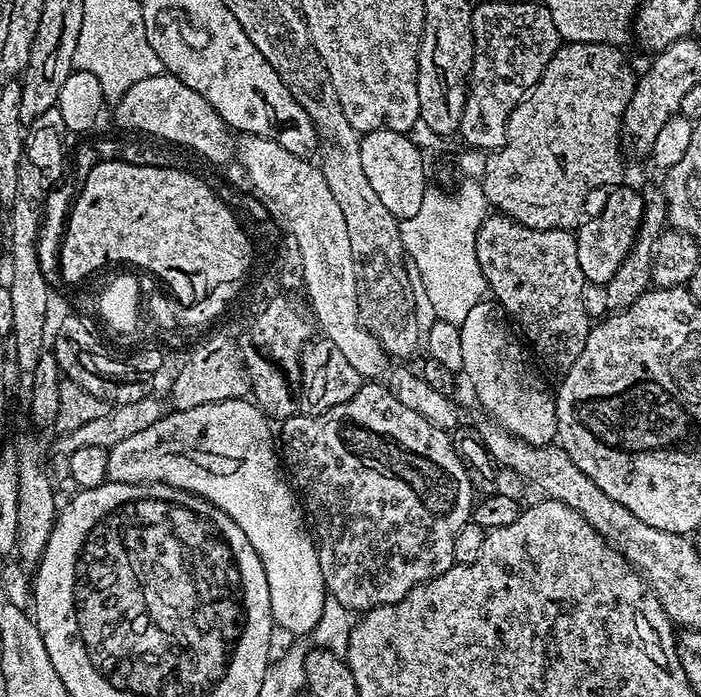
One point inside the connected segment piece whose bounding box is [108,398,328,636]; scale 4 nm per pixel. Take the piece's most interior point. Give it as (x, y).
(226, 453)

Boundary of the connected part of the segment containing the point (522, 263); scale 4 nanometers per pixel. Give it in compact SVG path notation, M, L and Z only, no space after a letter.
M489 214L484 217L482 226L478 230L476 253L478 262L482 266L482 274L488 283L488 292L496 303L504 307L509 321L518 329L531 355L541 365L544 363L552 372L557 374L568 372L570 366L578 362L578 354L582 354L582 346L586 346L590 327L590 318L582 307L582 290L586 281L582 274L582 266L578 266L575 235L562 228L534 230L530 226L522 226L508 216Z

